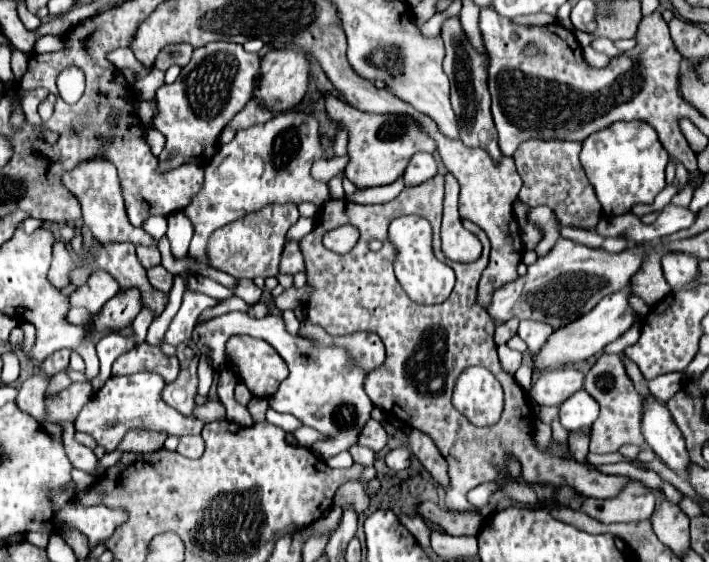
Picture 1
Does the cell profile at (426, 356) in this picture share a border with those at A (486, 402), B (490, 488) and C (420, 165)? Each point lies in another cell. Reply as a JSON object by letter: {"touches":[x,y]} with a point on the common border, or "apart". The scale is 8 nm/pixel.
{"A":{"touches":[462,412]},"B":{"touches":[477,486]},"C":{"touches":[422,182]}}

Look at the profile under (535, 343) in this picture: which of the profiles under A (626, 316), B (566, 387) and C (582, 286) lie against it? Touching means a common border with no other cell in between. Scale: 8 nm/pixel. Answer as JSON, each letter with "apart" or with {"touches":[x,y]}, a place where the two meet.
{"A":{"touches":[544,344]},"B":"apart","C":{"touches":[540,321]}}

